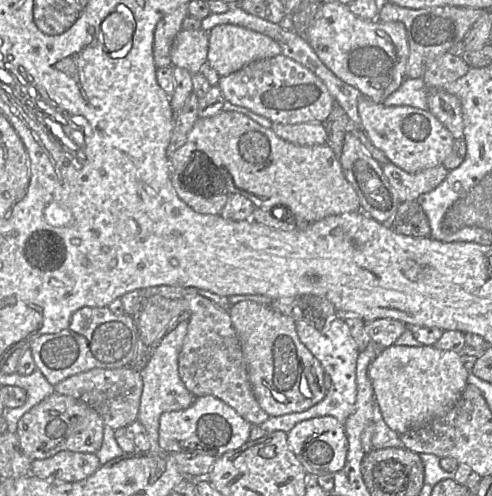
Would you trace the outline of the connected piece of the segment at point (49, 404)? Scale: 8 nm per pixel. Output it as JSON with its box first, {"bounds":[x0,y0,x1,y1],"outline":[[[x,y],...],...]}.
{"bounds":[15,393,104,460],"outline":[[[53,393],[19,419],[15,433],[24,453],[36,460],[50,458],[60,451],[96,453],[102,445],[104,426],[100,415],[86,403]]]}

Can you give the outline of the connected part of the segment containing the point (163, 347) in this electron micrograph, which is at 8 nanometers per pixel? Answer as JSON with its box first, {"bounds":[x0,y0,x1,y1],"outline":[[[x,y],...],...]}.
{"bounds":[137,320,196,446],"outline":[[[185,320],[168,332],[153,348],[150,360],[140,371],[142,394],[137,421],[143,425],[150,442],[154,446],[156,446],[159,438],[159,419],[161,414],[187,409],[196,398],[186,389],[178,372],[178,357],[184,343],[187,328],[188,321]]]}

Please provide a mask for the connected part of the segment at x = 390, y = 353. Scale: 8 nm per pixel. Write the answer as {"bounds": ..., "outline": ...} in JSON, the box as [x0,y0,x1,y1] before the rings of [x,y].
{"bounds":[368,344,468,435],"outline":[[[393,344],[368,367],[375,403],[384,422],[398,435],[423,427],[450,411],[467,386],[468,375],[459,353],[438,350],[434,346]]]}

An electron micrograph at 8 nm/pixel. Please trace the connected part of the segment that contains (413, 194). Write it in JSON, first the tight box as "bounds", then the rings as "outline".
{"bounds":[382,162,449,203],"outline":[[[391,162],[383,165],[382,170],[401,203],[415,201],[420,195],[432,191],[449,172],[443,165],[439,165],[416,173],[408,173]]]}

